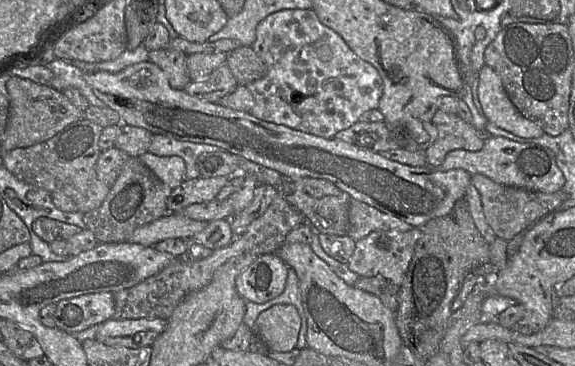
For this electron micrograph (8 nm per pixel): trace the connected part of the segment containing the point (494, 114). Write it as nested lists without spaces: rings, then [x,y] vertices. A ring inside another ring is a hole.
[[[486,64],[479,71],[478,97],[484,116],[497,127],[522,138],[538,138],[545,133],[540,126],[518,111],[509,99],[500,76]]]

